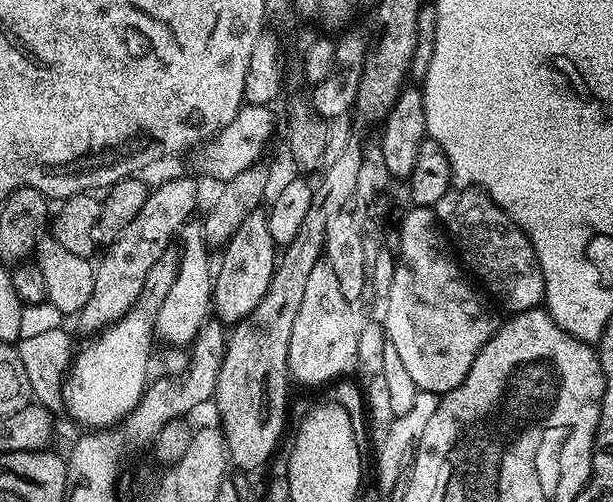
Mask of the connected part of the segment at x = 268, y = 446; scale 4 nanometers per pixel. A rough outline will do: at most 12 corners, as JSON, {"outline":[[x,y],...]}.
{"outline":[[363,147],[325,166],[268,291],[229,330],[212,405],[228,461],[265,466],[286,425],[288,347],[328,219]]}

